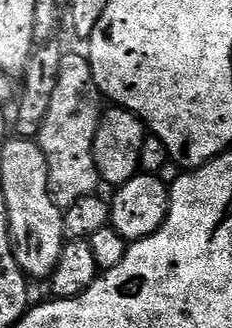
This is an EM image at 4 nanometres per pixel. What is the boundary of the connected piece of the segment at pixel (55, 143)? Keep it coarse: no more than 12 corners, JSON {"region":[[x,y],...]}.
{"region":[[68,51],[37,137],[49,194],[100,187],[93,138],[105,104],[90,59]]}

